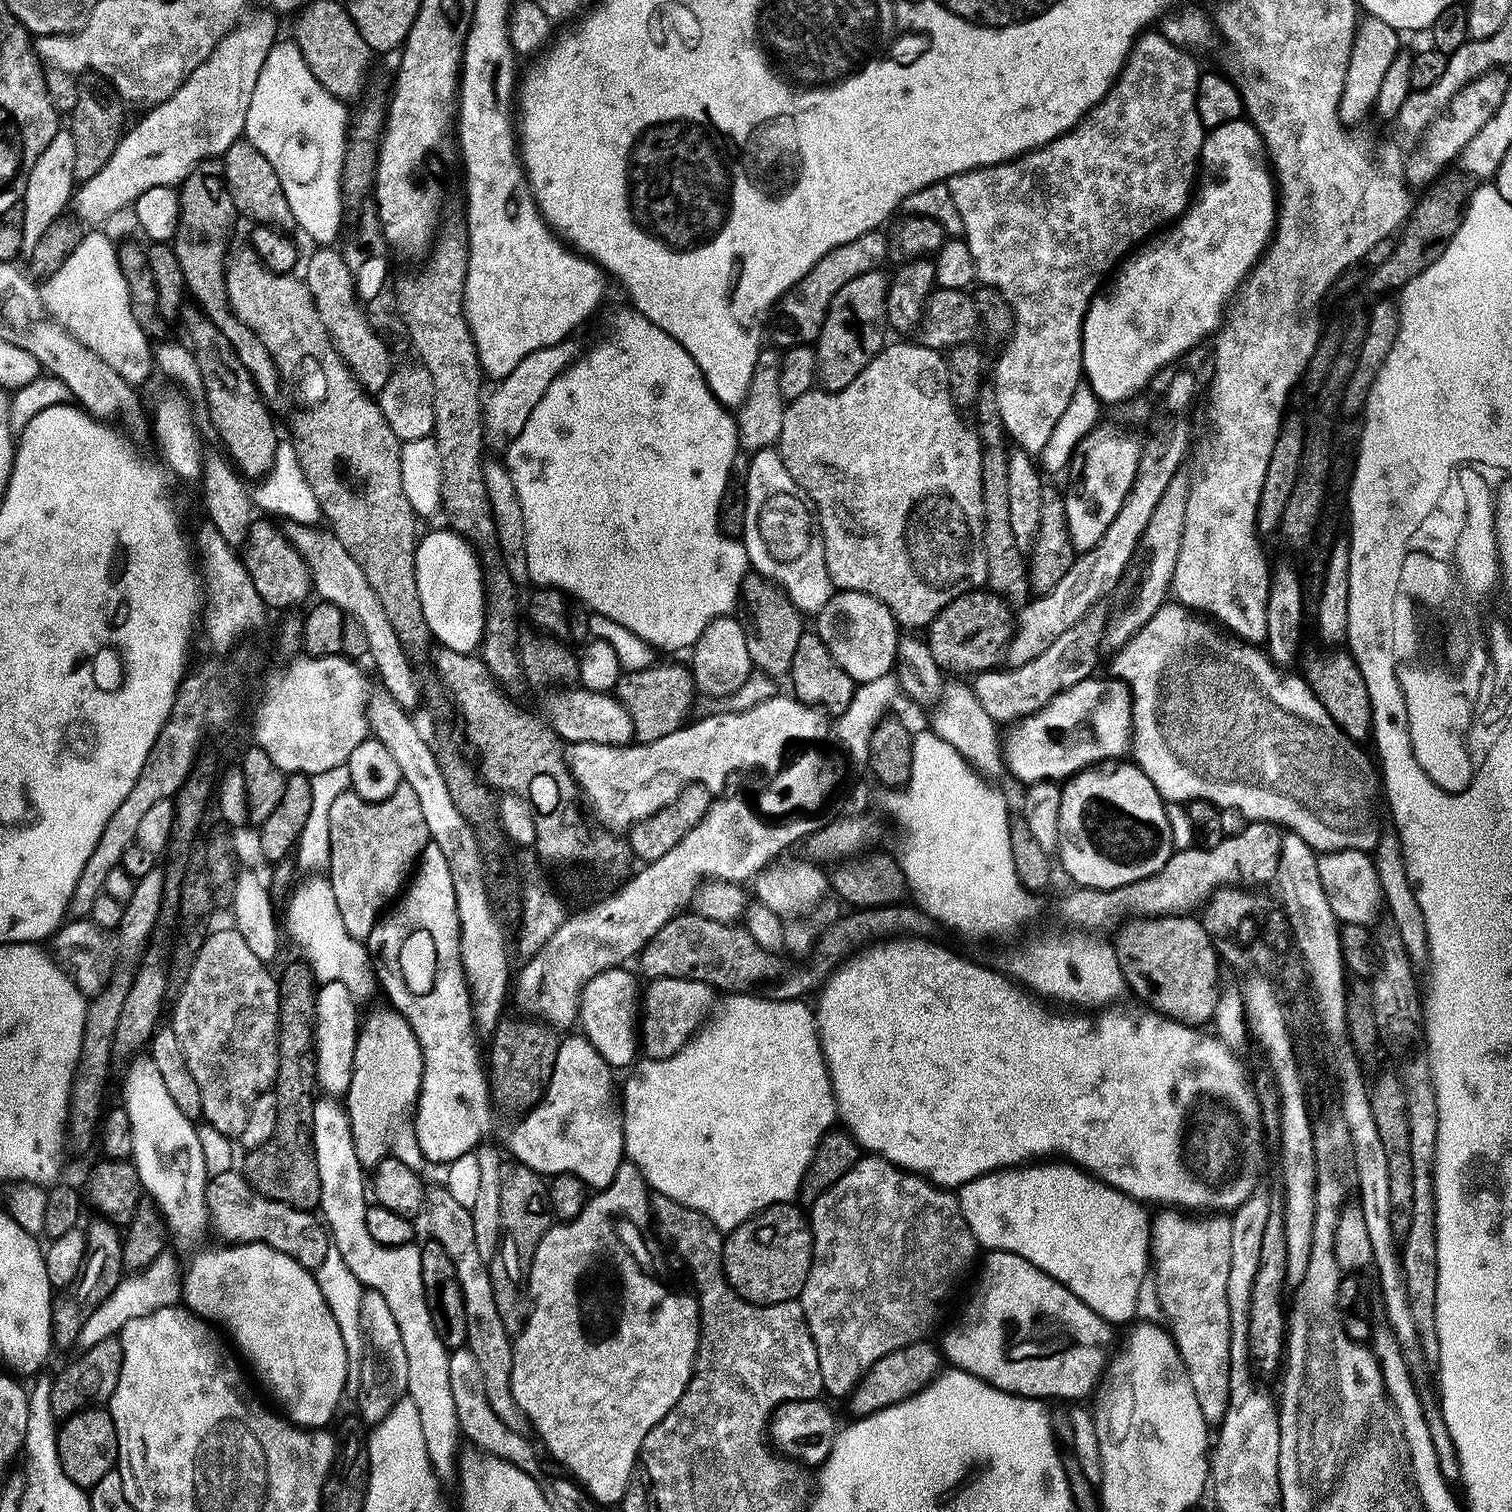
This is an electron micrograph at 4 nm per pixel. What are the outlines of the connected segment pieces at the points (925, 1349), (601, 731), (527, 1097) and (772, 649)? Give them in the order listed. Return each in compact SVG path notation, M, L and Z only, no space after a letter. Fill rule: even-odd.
M928 1343L908 1344L905 1348L899 1348L878 1358L878 1362L874 1362L870 1370L866 1370L860 1383L847 1397L849 1417L872 1416L881 1412L883 1408L907 1400L909 1396L920 1392L930 1381L936 1379L942 1368L942 1353L935 1343Z
M568 686L548 700L547 723L561 741L569 744L590 742L600 744L633 743L633 728L627 709L608 692L591 692L583 686Z
M504 1018L490 1036L492 1064L490 1060L490 1095L497 1109L523 1113L539 1104L545 1093L546 1082L551 1078L556 1061L557 1033L548 1024L536 1018Z
M750 572L740 584L734 616L744 632L753 667L770 678L785 677L792 669L794 649L804 631L803 615L789 602L788 596L771 581Z

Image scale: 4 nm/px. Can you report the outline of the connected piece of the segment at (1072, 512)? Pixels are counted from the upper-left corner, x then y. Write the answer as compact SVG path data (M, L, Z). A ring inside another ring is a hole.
M1097 426L1080 439L1076 451L1070 457L1072 481L1064 492L1066 526L1070 530L1070 542L1077 554L1098 546L1110 522L1114 522L1118 510L1122 510L1122 502L1126 494L1130 494L1134 474L1138 474L1141 449L1141 441L1136 441L1130 433L1120 428Z

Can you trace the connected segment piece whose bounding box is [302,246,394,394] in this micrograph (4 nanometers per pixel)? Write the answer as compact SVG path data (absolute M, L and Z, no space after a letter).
M320 246L315 250L317 252L308 260L308 269L302 272L302 279L316 299L322 322L332 334L332 344L360 387L369 394L380 393L394 369L393 353L389 351L385 337L376 333L375 326L364 313L366 308L357 296L353 269L348 269L347 262L335 252L335 247Z

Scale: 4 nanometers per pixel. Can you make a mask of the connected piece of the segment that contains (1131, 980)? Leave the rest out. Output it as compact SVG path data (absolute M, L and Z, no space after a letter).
M1192 914L1141 916L1121 923L1116 930L1114 958L1124 975L1127 991L1133 992L1144 1003L1141 1005L1147 1006L1153 1012L1159 1012L1168 1020L1184 1024L1187 1028L1203 1029L1211 1021L1214 1006L1218 1006L1222 974L1216 945L1212 943L1212 935L1204 929L1203 923Z

